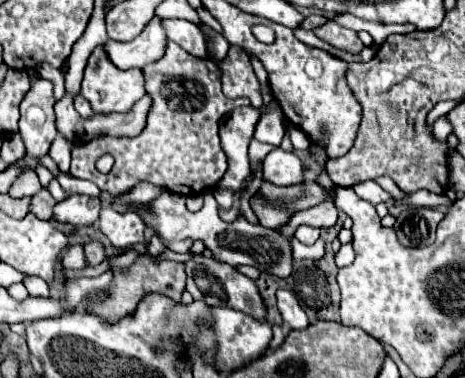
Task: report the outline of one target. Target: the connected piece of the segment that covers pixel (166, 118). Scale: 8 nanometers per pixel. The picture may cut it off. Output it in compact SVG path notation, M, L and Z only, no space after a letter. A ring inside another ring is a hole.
M168 41L166 55L158 63L144 67L144 75L146 91L154 101L144 131L138 137L122 137L120 141L104 141L104 135L98 135L98 139L90 139L90 143L76 143L72 149L70 173L114 195L132 189L138 181L150 181L180 195L212 189L228 169L228 157L218 137L218 123L226 113L250 105L250 101L224 97L218 65L212 59L190 55L174 41ZM104 153L114 157L110 173L100 173L96 169L96 161Z

